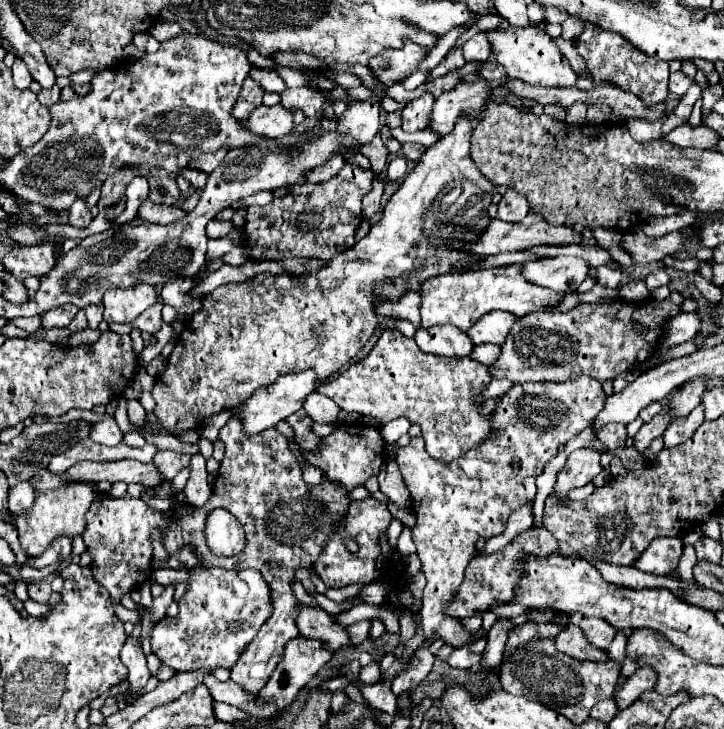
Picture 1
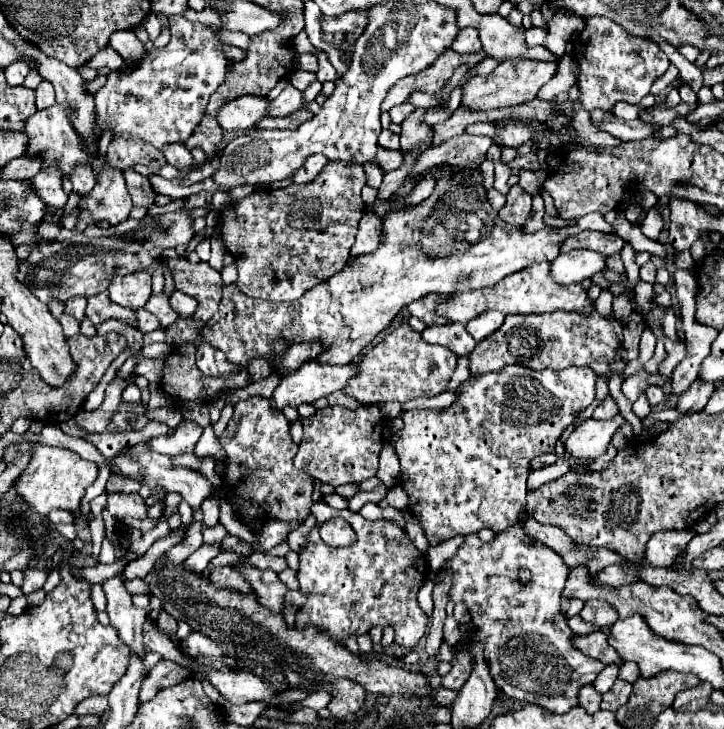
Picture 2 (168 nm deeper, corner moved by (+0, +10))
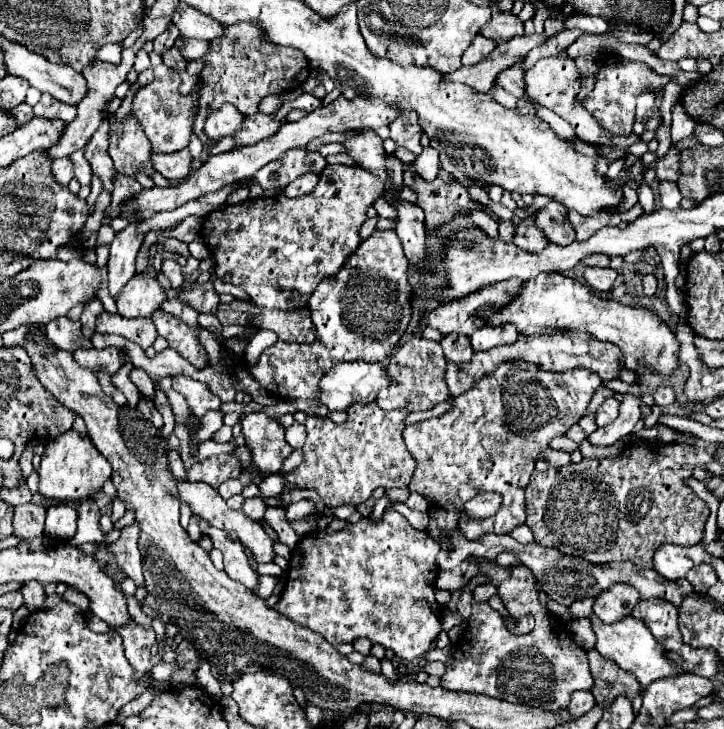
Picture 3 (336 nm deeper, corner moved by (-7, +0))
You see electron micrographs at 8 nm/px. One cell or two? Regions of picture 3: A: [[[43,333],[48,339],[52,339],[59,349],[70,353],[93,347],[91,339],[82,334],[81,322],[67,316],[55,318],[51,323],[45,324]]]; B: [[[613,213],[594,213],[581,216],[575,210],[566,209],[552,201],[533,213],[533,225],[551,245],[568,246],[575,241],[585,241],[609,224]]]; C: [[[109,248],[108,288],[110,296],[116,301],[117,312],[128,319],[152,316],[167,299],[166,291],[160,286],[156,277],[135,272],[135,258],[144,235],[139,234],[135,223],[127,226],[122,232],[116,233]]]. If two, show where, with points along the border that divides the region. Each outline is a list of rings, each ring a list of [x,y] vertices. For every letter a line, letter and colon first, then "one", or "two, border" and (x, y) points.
A: one
B: two, border (567, 209), (568, 218), (574, 228), (575, 240)
C: two, border (137, 273), (126, 283), (115, 300)

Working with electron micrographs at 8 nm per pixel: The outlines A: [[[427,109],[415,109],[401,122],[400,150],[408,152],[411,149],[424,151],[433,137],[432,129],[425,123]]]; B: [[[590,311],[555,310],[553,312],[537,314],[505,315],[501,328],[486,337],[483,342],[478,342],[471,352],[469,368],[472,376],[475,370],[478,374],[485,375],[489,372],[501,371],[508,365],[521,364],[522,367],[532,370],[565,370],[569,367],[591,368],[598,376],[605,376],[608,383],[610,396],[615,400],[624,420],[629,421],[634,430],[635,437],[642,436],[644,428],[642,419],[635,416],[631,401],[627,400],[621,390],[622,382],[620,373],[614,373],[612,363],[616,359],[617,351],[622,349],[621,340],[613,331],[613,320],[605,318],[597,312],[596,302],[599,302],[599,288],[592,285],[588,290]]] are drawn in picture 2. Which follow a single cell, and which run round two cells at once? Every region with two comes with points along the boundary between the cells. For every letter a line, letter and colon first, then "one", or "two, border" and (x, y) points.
A: one
B: one

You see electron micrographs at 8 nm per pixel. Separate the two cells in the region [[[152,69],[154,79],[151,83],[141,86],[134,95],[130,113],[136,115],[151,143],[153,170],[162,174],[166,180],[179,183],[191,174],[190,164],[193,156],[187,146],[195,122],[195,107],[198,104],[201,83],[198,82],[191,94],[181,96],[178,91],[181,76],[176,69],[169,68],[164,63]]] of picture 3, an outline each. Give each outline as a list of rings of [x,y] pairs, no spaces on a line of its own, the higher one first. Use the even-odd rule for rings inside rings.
[[[164,63],[152,69],[154,79],[151,83],[141,86],[134,95],[130,113],[136,115],[136,119],[139,120],[151,143],[152,153],[176,152],[186,148],[190,142],[201,83],[198,82],[191,94],[181,96],[178,91],[181,76],[176,69],[169,68]]]
[[[186,147],[176,152],[153,153],[151,162],[155,172],[162,174],[168,181],[179,183],[191,174],[192,159],[193,156]]]

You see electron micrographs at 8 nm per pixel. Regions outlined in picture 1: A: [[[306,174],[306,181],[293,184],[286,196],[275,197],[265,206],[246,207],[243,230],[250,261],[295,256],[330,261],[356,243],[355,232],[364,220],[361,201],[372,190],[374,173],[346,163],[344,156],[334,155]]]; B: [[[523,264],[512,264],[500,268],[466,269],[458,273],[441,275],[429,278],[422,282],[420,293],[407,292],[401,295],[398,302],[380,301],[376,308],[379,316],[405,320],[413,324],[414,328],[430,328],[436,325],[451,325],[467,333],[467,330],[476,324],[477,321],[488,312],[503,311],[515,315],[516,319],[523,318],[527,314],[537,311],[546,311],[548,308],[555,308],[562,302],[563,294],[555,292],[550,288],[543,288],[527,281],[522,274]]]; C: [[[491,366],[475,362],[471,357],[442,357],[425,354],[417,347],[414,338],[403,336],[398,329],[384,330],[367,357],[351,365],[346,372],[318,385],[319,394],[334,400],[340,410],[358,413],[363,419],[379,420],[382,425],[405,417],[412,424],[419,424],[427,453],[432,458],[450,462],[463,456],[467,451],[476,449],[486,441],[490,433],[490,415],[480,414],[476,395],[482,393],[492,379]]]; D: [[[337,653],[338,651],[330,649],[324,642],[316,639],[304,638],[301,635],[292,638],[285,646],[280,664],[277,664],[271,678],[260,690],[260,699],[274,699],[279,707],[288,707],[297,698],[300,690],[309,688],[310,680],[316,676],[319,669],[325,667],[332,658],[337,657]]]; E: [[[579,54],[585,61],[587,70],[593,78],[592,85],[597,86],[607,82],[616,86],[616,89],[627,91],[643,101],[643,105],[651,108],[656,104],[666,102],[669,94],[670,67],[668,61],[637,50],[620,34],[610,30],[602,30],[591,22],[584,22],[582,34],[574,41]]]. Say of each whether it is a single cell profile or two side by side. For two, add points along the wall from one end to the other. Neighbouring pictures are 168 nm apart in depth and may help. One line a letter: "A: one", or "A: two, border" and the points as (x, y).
A: two, border (346, 163), (326, 181), (319, 183), (305, 181)
B: two, border (420, 293), (419, 310), (420, 327)
C: one
D: one
E: one

